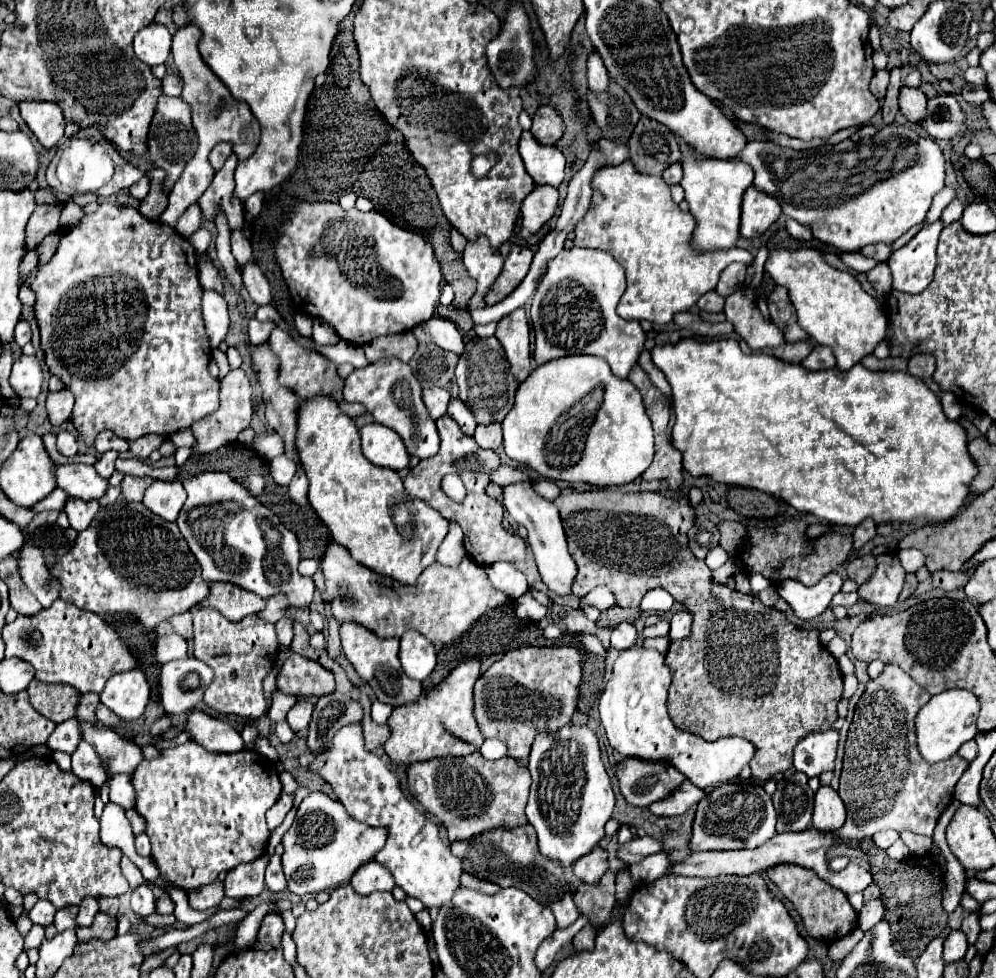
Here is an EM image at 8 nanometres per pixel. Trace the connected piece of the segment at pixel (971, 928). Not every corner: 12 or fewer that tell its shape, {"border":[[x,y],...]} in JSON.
{"border":[[970,913],[962,921],[968,943],[974,945],[980,935],[978,913]]}

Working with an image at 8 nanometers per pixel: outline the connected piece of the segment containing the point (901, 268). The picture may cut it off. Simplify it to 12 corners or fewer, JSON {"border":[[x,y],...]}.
{"border":[[942,223],[914,235],[888,259],[892,289],[920,293],[936,267]]}

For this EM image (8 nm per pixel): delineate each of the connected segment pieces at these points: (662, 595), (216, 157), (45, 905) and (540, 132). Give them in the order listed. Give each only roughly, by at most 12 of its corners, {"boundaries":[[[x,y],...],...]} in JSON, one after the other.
{"boundaries":[[[652,589],[640,603],[640,611],[664,613],[674,599],[664,589]],[[218,143],[210,151],[210,165],[218,171],[232,153],[232,143]],[[40,899],[28,915],[38,925],[54,921],[56,907]],[[552,105],[538,107],[532,135],[554,145],[564,135],[564,121]]]}

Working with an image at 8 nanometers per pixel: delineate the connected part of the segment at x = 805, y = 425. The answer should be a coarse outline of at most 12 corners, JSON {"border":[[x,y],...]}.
{"border":[[654,347],[684,469],[834,525],[944,523],[978,465],[904,371]]}

